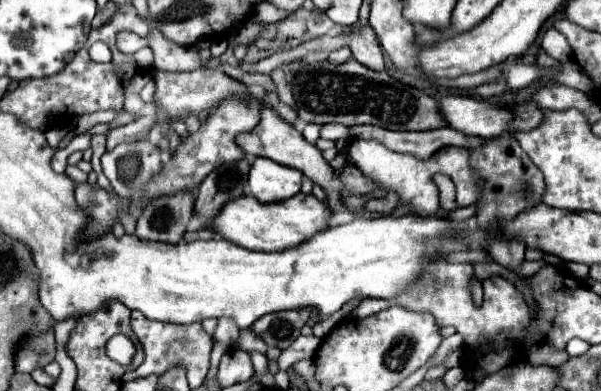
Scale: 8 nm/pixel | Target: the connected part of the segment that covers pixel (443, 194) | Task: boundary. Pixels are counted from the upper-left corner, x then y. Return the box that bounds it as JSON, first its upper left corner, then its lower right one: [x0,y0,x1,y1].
[438,182,456,210]

